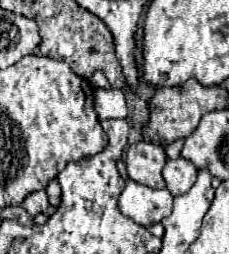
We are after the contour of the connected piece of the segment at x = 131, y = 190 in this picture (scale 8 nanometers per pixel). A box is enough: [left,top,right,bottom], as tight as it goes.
[119,179,173,227]

